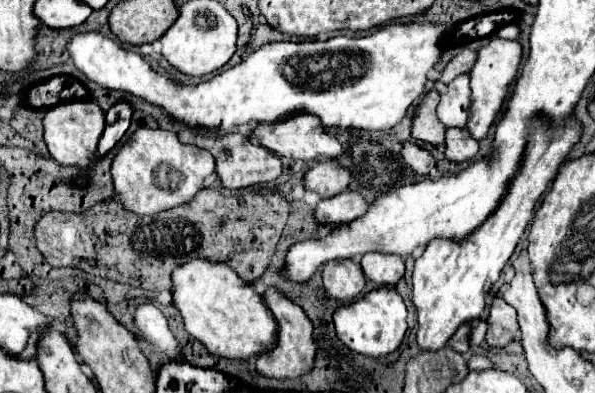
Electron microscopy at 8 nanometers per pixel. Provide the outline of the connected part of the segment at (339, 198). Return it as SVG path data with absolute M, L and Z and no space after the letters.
M343 191L335 197L321 199L315 207L315 221L319 225L343 225L365 215L367 201L355 191Z

